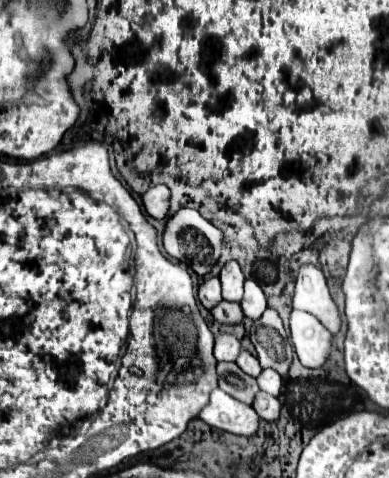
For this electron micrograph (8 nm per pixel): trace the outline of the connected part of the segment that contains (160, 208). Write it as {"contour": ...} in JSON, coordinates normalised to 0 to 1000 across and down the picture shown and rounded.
{"contour":[[[391,387],[370,408],[365,408],[365,425],[380,450],[391,450],[396,458],[427,458],[432,450],[432,416],[437,416],[437,400],[427,387]]]}

